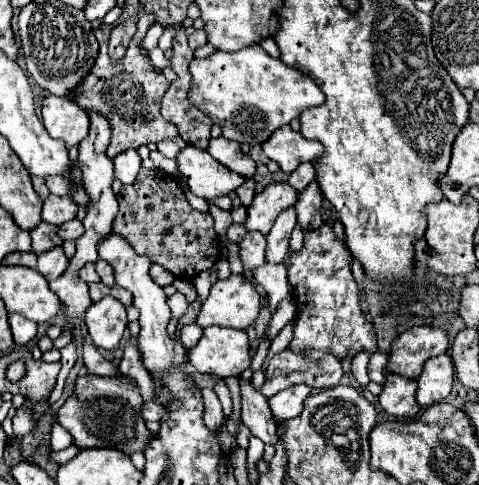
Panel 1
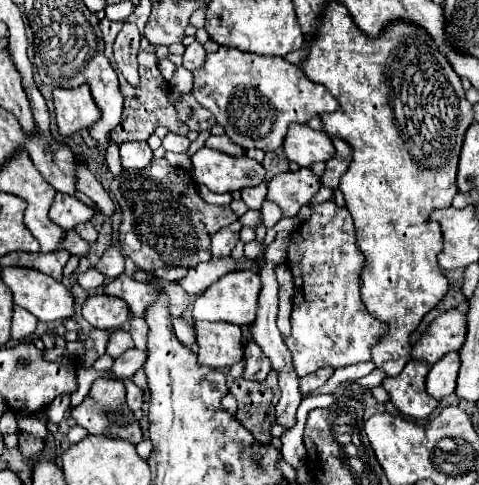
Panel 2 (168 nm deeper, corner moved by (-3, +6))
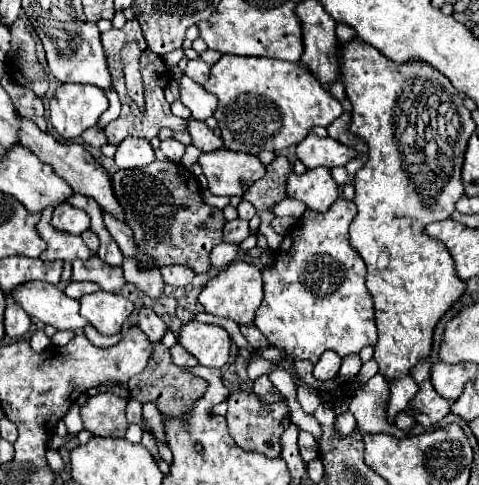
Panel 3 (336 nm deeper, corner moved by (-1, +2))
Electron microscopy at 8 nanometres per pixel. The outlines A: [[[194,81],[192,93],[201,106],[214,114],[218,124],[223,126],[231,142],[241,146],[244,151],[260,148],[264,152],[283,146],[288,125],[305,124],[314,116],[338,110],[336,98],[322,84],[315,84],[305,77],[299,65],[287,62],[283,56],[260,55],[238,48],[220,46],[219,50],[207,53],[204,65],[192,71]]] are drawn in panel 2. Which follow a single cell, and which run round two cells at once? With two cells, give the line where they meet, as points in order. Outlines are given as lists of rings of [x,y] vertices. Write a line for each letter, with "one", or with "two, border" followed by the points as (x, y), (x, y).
A: one

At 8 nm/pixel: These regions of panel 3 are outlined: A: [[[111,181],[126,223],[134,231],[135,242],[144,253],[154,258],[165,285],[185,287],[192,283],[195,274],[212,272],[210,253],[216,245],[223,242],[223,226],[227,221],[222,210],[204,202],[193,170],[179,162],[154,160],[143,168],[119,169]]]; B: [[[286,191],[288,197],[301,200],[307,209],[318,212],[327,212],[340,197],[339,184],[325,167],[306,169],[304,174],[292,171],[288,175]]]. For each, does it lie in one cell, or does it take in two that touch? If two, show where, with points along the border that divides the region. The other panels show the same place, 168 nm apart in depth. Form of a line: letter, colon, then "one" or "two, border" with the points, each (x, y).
A: two, border (160, 268), (164, 265), (181, 264), (186, 265), (195, 273)
B: one

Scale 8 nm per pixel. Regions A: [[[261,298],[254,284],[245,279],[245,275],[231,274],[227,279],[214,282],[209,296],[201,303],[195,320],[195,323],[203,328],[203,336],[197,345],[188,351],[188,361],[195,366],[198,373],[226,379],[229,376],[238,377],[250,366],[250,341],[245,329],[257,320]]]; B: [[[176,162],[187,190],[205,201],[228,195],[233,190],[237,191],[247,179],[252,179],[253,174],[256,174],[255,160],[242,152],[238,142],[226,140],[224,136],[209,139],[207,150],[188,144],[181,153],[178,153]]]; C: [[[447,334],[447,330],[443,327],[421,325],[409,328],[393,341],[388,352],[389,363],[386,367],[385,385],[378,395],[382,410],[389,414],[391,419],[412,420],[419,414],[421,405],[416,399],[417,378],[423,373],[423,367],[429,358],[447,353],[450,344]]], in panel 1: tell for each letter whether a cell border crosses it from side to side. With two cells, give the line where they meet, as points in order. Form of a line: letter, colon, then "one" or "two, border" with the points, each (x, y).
A: two, border (203, 329), (207, 326), (221, 325), (244, 330)
B: two, border (206, 151), (226, 167), (248, 178)
C: two, border (386, 373), (398, 373), (416, 379)

